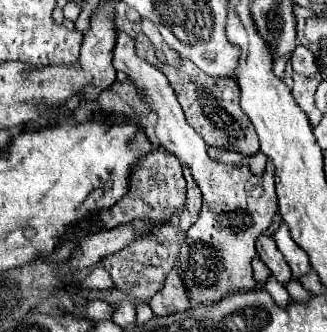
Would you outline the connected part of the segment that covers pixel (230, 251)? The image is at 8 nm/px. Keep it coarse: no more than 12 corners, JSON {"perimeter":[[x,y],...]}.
{"perimeter":[[121,31],[113,67],[157,113],[159,143],[203,191],[181,243],[191,305],[255,289],[277,213],[273,167],[207,155],[167,77]]}

